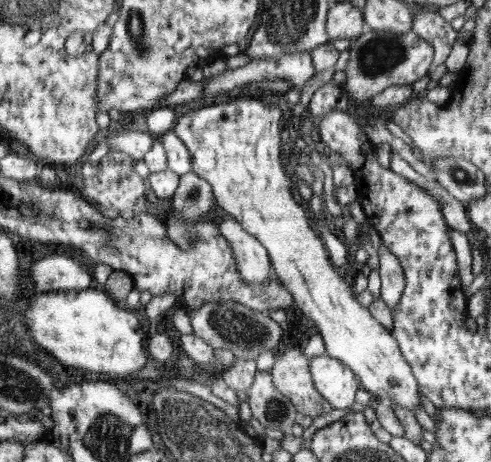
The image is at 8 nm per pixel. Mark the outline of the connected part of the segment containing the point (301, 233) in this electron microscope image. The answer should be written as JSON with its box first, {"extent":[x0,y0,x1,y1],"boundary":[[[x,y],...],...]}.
{"extent":[172,96,422,414],"boundary":[[[264,96],[259,99],[252,97],[182,114],[172,131],[188,148],[192,158],[192,170],[212,185],[216,204],[234,218],[246,233],[254,236],[266,248],[272,269],[280,278],[282,285],[290,292],[290,296],[294,298],[294,307],[300,308],[302,314],[310,322],[315,322],[318,327],[326,354],[353,368],[359,376],[358,379],[362,381],[362,388],[376,394],[383,402],[394,401],[410,409],[414,414],[416,409],[422,406],[421,386],[412,371],[412,366],[404,360],[405,356],[400,354],[400,342],[396,342],[397,338],[390,334],[391,330],[386,330],[376,318],[372,318],[368,307],[364,308],[358,304],[358,300],[354,300],[350,284],[336,272],[336,267],[330,264],[320,234],[316,234],[311,222],[308,222],[300,202],[292,198],[290,182],[280,162],[282,136],[278,124],[281,123],[281,118],[281,108],[276,107],[275,103],[268,104]]]}

